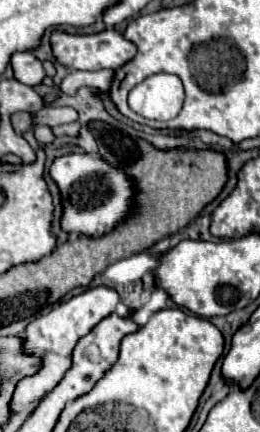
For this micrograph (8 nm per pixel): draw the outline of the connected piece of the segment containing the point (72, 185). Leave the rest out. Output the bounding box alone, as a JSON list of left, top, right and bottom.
[51,153,135,235]

